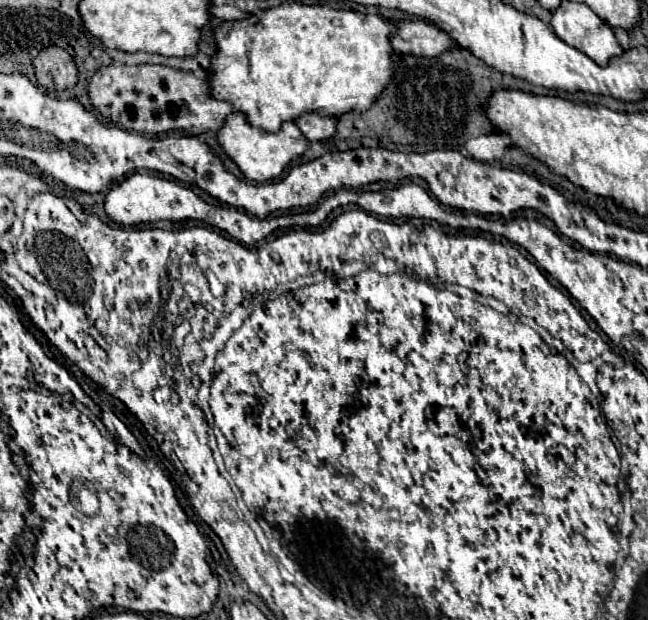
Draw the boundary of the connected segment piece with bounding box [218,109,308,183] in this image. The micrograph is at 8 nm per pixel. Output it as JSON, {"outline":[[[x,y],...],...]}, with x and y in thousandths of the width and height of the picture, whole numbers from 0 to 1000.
{"outline":[[[361,176],[349,189],[349,202],[336,211],[336,227],[340,227],[343,240],[370,269],[370,276],[380,282],[380,289],[389,289],[398,295],[432,285],[435,276],[448,266],[448,260],[463,253],[475,240],[475,224],[466,218],[466,211],[460,208],[460,202],[454,195],[438,198],[429,215],[414,215],[414,211],[404,211],[401,205],[389,205],[383,198],[380,185],[367,176]]]}

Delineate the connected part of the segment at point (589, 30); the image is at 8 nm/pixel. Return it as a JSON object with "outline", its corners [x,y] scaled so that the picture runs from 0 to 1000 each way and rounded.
{"outline":[[[870,2],[867,11],[861,18],[852,21],[852,44],[855,53],[870,66],[880,69],[880,76],[904,85],[920,105],[938,105],[941,95],[957,92],[960,89],[960,76],[948,56],[948,50],[907,11],[898,5],[883,5],[883,2]]]}

